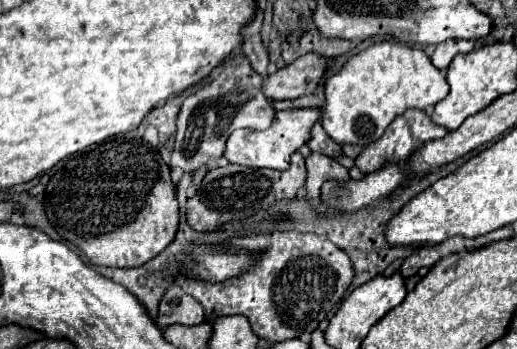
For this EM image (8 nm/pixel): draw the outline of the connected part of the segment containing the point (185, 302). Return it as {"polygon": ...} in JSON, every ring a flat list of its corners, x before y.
{"polygon":[[171,284,169,290,163,294,161,304,159,304,159,316,157,324,161,328,167,328,171,324,201,324,205,322,203,318,203,306,189,294,179,288,179,284]]}

